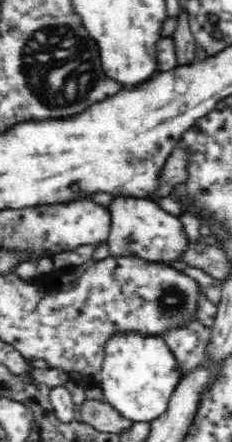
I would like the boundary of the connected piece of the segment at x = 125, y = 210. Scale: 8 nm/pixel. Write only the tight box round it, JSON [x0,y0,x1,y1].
[105,197,189,263]

